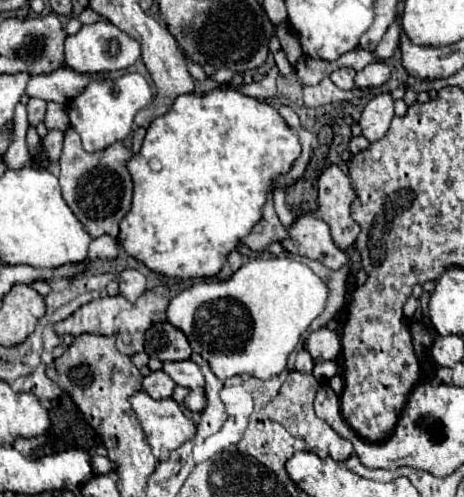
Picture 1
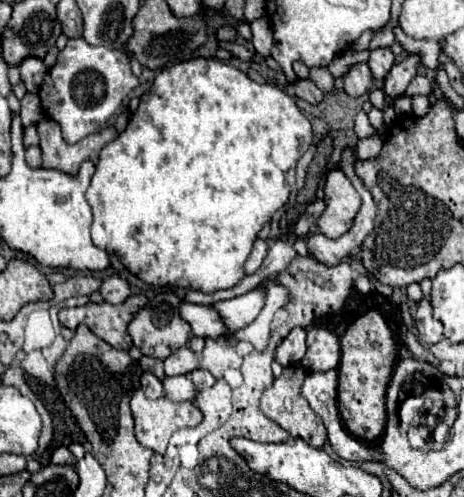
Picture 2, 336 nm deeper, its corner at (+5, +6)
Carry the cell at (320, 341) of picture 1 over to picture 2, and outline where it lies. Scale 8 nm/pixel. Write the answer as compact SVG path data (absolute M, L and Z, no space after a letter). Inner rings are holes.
M293 328L277 348L275 360L281 366L289 366L293 362L299 362L305 356L305 352L307 352L307 332L305 328Z

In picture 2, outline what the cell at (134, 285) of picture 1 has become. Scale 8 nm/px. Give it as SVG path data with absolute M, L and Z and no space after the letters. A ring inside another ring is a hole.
M109 276L107 280L103 280L101 296L105 298L105 302L109 302L109 304L121 304L121 302L127 300L129 294L131 294L129 282L123 280L121 276Z

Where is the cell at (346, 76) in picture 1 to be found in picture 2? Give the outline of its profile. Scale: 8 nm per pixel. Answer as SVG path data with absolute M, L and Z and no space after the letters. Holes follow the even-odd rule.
M355 64L343 78L343 90L349 96L363 96L371 90L371 86L373 86L373 76L367 64Z

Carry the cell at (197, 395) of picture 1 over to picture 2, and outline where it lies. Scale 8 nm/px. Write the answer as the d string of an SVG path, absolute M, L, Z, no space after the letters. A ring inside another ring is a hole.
M167 376L163 380L163 388L165 388L165 396L173 402L193 400L197 394L195 384L187 376Z

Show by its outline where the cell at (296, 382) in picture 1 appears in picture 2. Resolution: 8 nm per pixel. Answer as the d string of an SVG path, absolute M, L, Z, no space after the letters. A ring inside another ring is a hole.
M287 366L283 368L283 374L275 378L275 382L263 392L261 396L261 410L267 418L277 422L283 430L287 430L293 438L303 438L313 448L323 448L327 442L327 430L323 426L323 420L317 412L313 412L307 404L307 400L301 396L301 384L305 380L307 372L301 366Z

